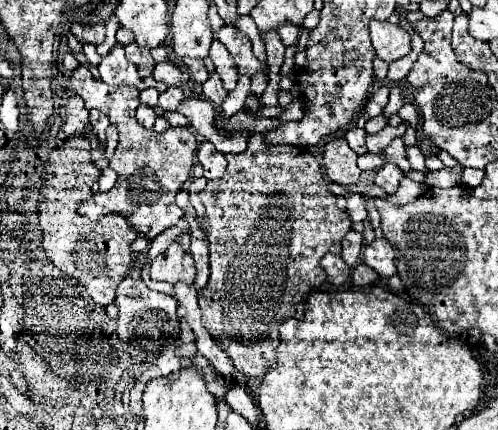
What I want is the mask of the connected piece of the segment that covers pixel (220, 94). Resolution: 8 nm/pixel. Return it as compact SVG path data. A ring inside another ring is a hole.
M216 72L210 74L210 78L204 82L202 90L204 90L204 96L216 106L216 110L222 112L220 108L222 108L222 102L226 100L226 96L228 96L228 90L222 86L222 80L216 76Z

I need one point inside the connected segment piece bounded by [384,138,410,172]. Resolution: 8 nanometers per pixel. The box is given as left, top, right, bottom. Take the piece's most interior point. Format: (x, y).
(394, 152)

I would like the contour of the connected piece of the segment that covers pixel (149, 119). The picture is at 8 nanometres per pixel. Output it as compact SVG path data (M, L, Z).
M140 104L138 110L136 110L136 120L138 120L138 124L142 124L144 128L152 128L152 126L154 126L154 120L156 120L154 108L150 108L150 106L146 106L146 104Z

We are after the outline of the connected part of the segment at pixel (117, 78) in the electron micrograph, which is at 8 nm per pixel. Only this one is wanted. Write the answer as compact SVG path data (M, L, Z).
M118 42L102 58L102 62L98 64L98 72L100 72L100 80L106 84L112 84L112 86L130 84L130 86L136 86L138 90L146 88L142 78L136 72L136 66L132 66L132 62L126 60L124 46Z

